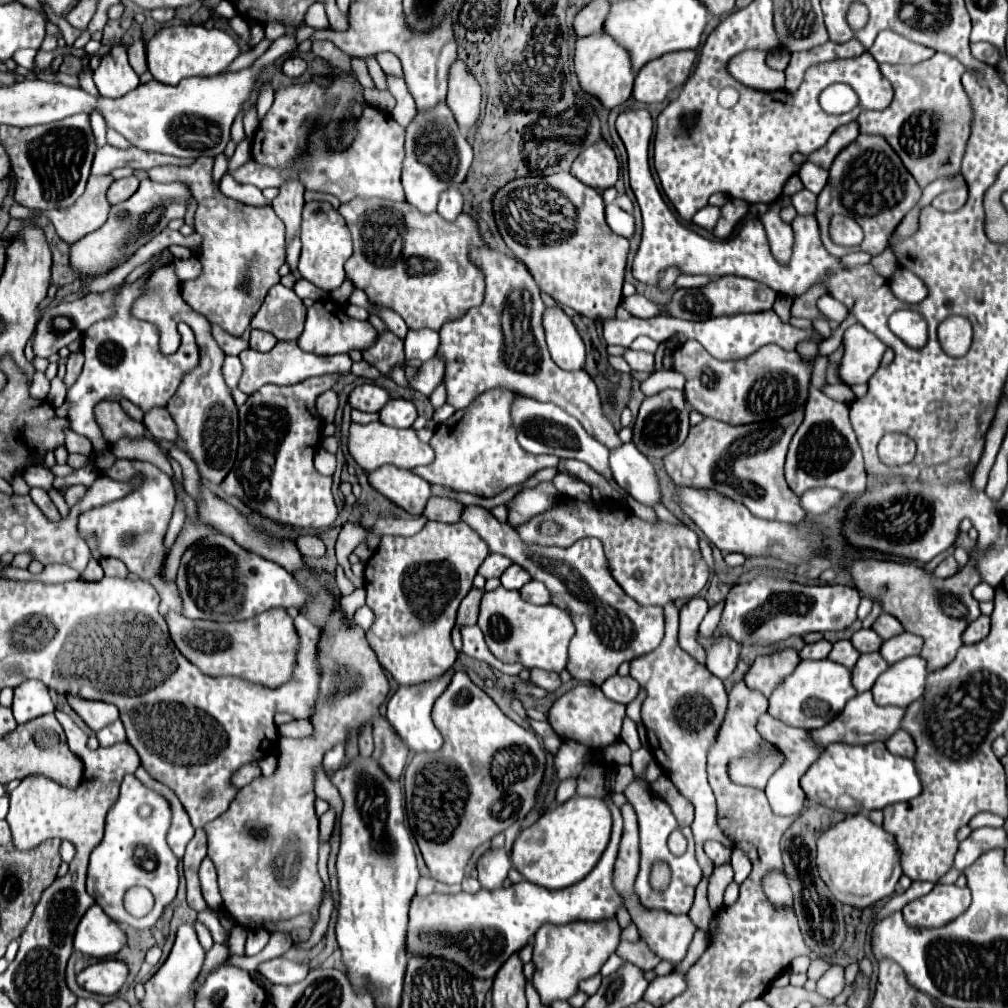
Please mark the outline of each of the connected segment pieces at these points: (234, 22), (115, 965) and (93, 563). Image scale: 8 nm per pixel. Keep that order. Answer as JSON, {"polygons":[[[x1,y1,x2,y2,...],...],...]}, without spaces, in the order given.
{"polygons":[[[237,14,235,18,231,18,231,20,229,20,229,24,231,24,233,32,235,32,239,38,243,38,247,44,251,44,251,42,249,42,249,36,251,36,251,32,249,32,249,26,247,26,245,18,241,18,241,16]],[[103,960,77,974,77,984,91,994,117,994,127,980,127,964,121,960]],[[91,560,82,573,83,578,88,581,98,581,103,577,103,575,104,573,101,565,96,560]]]}

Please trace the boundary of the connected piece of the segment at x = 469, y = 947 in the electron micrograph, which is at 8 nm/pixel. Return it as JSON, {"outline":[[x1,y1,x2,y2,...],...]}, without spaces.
{"outline":[[605,798,609,810,613,814,613,830,611,840,601,854,597,866,577,882,575,886,567,886,563,890,547,890,543,886,531,884,527,880,511,884,509,888,485,890,481,888,477,894,415,894,409,904,409,926,407,926,407,954,419,954,423,958,443,958,475,978,493,978,495,972,505,964,505,960,529,944,545,922,551,924,567,924,573,920,603,920,613,918,617,908,623,904,619,894,611,882,611,870,623,830,621,810]]}

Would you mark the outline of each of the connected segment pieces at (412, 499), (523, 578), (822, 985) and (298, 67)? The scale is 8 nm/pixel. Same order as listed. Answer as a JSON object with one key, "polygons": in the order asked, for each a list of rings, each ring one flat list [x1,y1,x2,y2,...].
{"polygons":[[[389,464,371,472,369,484,387,500,411,514,423,512,427,498,431,496,429,484,423,478,419,478,411,470,395,468]],[[511,564,503,574,501,574,501,586,507,588,507,590,521,590,523,584,527,584,531,580,531,576,521,568,521,566,515,566]],[[833,966,829,968,817,982,817,992,825,998,835,998,843,992,845,988,845,968,843,966]],[[289,58,289,60,283,62,283,72,285,72,287,76,297,78,297,76,301,76,305,70,307,70,307,62,305,62,303,58]]]}

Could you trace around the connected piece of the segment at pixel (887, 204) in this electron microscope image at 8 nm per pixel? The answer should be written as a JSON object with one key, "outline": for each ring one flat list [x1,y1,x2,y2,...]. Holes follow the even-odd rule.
{"outline":[[859,136,855,142,843,148,839,156,833,160,829,168,829,184,817,198,815,218,821,232,821,242,835,258,841,258,849,252,869,252,871,256,877,256,887,248,889,234,897,228,903,216,919,202,919,198,921,198,919,184,907,172,901,158,891,150,885,138],[833,214,845,214,855,218,865,232,865,242,853,248,833,244,827,232]]}

